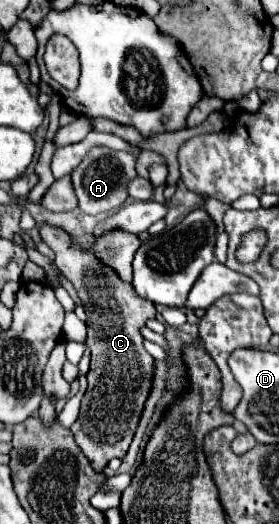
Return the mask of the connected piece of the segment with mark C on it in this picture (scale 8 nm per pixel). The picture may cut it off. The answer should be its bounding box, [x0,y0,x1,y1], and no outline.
[39,226,157,470]

